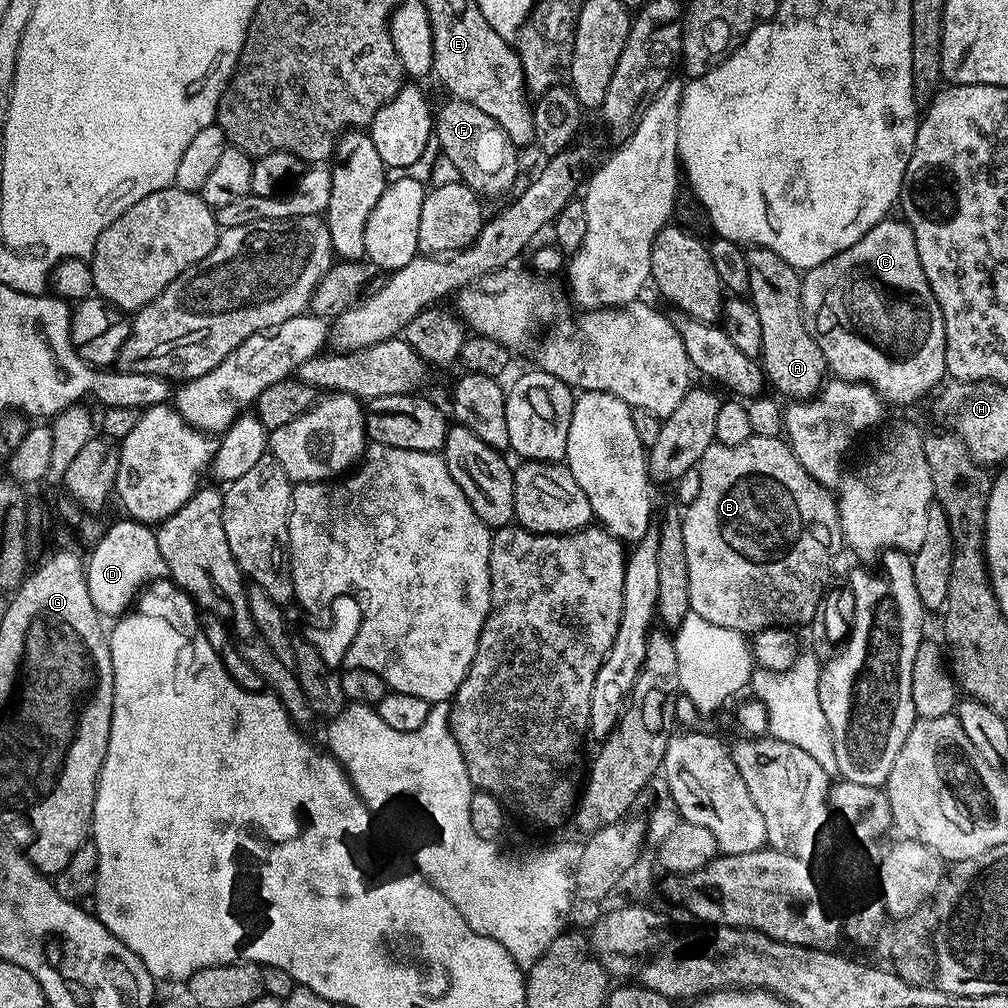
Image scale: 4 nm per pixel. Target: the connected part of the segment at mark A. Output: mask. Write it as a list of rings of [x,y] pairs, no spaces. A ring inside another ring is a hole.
[[[752,246],[747,252],[748,257],[744,260],[748,267],[747,295],[754,310],[758,310],[758,323],[762,325],[762,346],[758,359],[767,383],[771,387],[773,384],[781,397],[792,396],[788,398],[796,400],[811,398],[824,386],[830,369],[822,354],[822,346],[818,346],[804,325],[804,314],[800,310],[801,273],[769,248]]]

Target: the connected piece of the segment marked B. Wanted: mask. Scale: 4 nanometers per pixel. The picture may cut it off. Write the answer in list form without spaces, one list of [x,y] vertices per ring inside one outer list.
[[[752,435],[734,446],[713,442],[706,454],[702,454],[698,467],[701,474],[698,496],[682,512],[682,538],[686,542],[686,570],[690,574],[691,611],[706,618],[706,622],[714,622],[714,626],[726,626],[745,634],[755,634],[763,628],[793,626],[792,624],[808,626],[814,618],[816,608],[822,604],[822,593],[825,591],[824,575],[844,544],[844,536],[840,532],[840,515],[833,493],[804,469],[802,462],[798,462],[794,450],[788,445],[787,439],[780,436]]]

